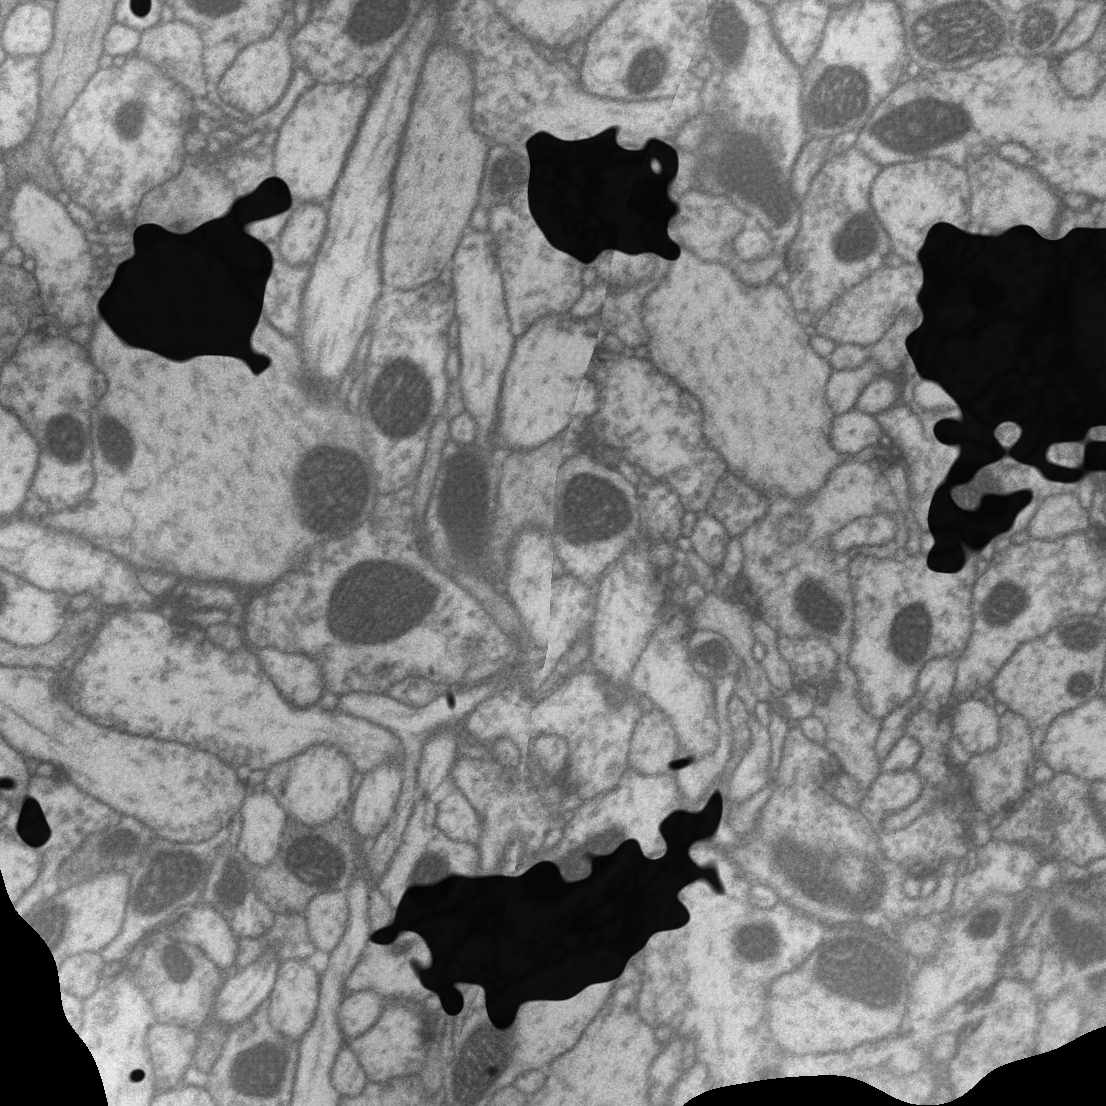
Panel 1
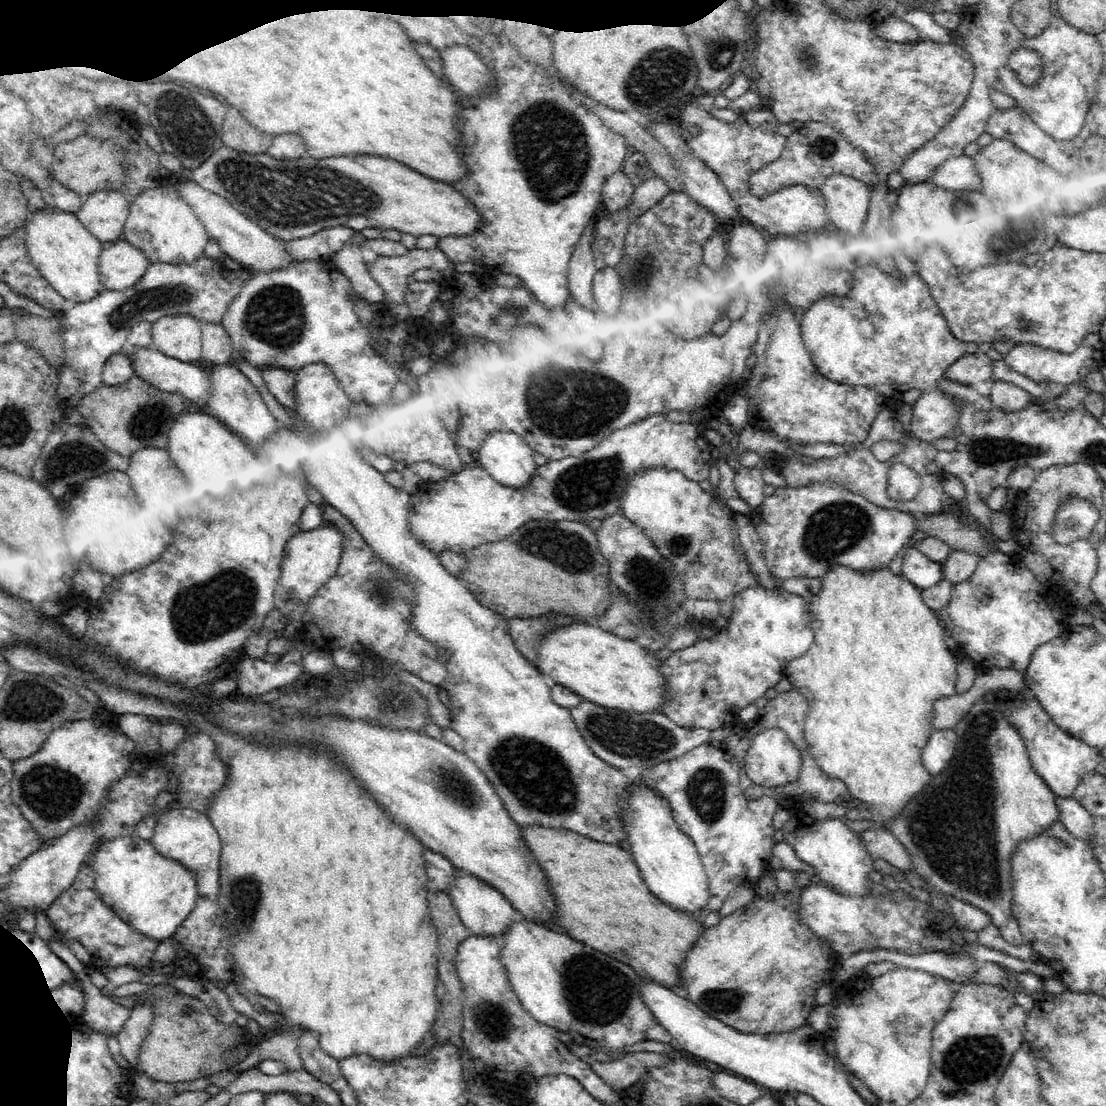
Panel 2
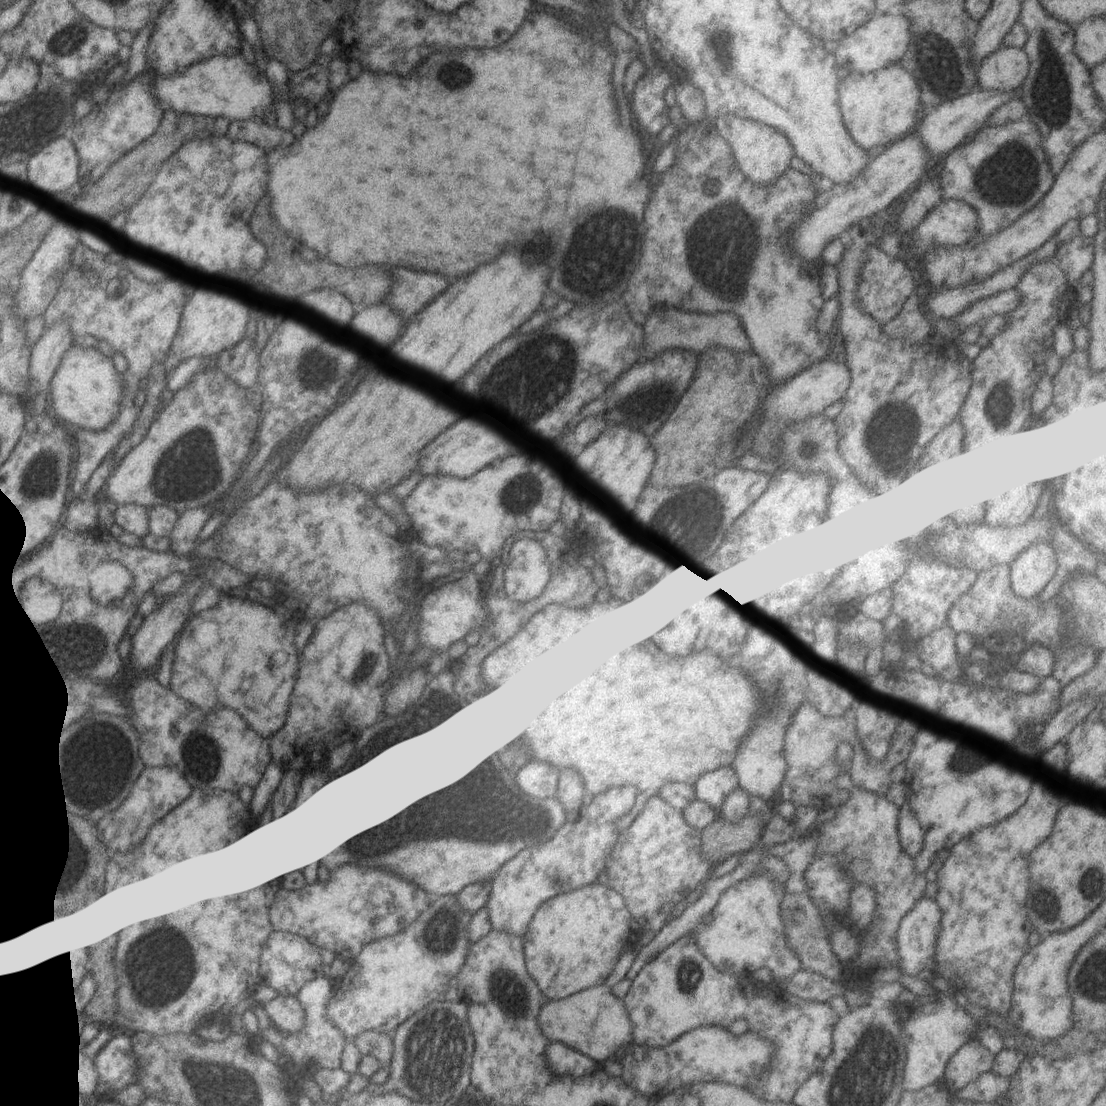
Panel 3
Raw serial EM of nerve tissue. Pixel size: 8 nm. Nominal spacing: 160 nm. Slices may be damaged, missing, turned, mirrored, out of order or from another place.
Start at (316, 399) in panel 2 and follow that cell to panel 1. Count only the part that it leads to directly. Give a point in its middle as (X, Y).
(459, 820)

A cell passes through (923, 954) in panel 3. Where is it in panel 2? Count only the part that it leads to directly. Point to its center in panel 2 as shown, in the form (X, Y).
(1038, 364)

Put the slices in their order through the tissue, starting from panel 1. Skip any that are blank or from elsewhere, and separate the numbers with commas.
1, 3, 2

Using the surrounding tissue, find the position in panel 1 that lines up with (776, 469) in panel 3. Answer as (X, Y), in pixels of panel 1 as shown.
(583, 604)

